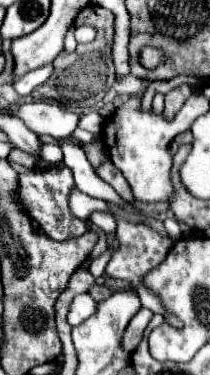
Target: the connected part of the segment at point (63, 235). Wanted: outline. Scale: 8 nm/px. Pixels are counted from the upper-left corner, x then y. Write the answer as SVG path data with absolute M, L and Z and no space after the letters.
M68 167L60 171L52 171L52 177L50 177L50 171L36 171L36 169L32 169L28 175L20 175L20 201L24 203L24 209L40 225L40 229L56 241L66 241L70 237L80 237L86 233L84 221L74 217L66 203L72 183L74 183L74 177Z

